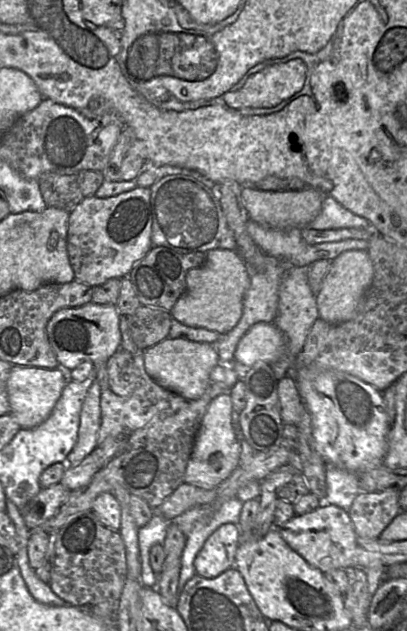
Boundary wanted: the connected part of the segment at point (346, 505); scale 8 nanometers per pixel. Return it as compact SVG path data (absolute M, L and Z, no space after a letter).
M334 465L326 466L327 492L323 503L335 505L346 511L349 511L356 496L362 493L362 489L360 487L360 480L358 479L357 474L362 473L348 472Z

